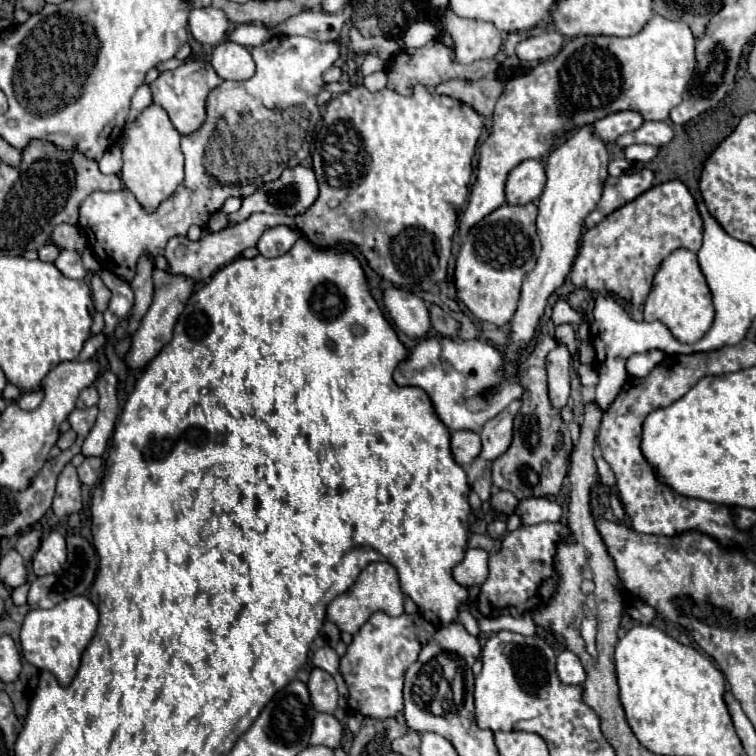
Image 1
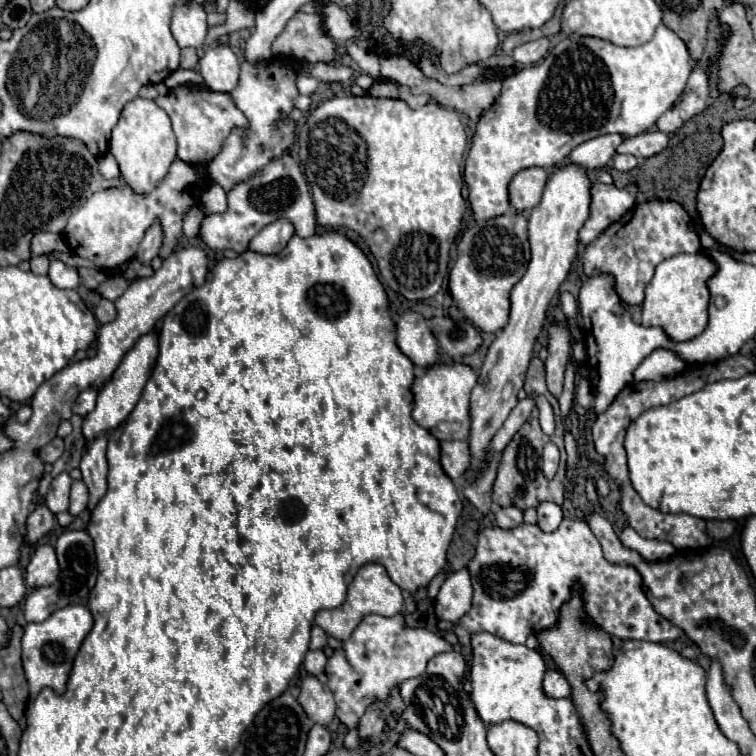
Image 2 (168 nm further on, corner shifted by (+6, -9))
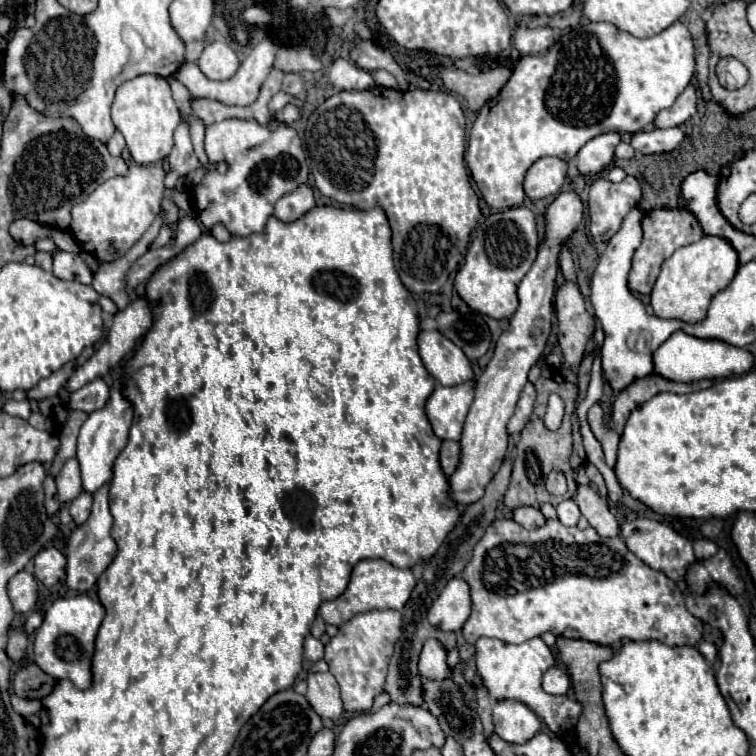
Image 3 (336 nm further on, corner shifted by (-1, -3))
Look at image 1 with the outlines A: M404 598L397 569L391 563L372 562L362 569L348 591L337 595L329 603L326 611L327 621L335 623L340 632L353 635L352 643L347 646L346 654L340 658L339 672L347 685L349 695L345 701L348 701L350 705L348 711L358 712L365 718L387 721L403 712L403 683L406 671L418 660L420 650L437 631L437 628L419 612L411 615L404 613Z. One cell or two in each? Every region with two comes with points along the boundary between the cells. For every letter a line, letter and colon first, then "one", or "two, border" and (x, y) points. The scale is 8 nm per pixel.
A: two, border (403, 614), (391, 616), (378, 610), (353, 635)

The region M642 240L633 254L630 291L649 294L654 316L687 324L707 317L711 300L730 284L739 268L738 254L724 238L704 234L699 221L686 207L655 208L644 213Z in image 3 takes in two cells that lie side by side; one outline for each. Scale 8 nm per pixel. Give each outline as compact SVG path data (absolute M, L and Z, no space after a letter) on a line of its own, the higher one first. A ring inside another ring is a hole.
M686 207L655 208L644 213L641 221L642 240L639 248L633 254L629 275L630 291L634 294L649 294L660 274L661 265L675 250L694 242L699 242L705 236L699 221Z
M705 235L699 242L678 248L661 265L660 274L650 292L649 310L662 319L677 319L687 324L702 322L707 317L713 296L730 284L739 265L733 245L718 236Z

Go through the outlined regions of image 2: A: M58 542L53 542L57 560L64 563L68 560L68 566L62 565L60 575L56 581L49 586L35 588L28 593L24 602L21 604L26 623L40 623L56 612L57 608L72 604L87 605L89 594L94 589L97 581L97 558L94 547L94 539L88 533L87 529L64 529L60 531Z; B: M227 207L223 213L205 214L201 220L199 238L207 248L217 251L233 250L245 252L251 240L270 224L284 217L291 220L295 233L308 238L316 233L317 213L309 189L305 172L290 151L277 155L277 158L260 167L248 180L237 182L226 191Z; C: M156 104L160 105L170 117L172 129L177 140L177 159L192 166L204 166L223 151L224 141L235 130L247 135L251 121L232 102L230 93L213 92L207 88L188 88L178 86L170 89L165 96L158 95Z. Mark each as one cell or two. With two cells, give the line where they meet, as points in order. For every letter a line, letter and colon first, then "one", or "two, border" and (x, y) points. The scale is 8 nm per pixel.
A: one
B: one
C: one

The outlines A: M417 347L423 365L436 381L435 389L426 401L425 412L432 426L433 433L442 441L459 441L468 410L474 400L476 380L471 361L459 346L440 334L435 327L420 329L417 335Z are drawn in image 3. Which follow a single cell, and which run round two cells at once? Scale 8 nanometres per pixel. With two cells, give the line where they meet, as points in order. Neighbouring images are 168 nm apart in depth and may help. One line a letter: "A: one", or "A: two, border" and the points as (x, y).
A: two, border (472, 379), (467, 379), (455, 385), (436, 383)

